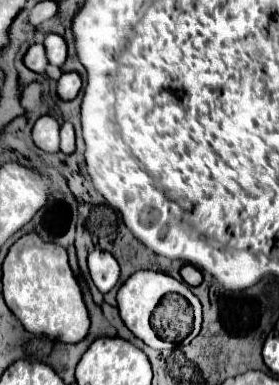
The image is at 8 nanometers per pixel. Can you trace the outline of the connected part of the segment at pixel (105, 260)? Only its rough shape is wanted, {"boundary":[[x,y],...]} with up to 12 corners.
{"boundary":[[108,251],[88,255],[90,277],[102,293],[118,283],[120,267]]}

